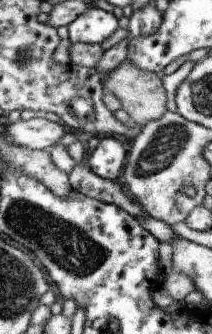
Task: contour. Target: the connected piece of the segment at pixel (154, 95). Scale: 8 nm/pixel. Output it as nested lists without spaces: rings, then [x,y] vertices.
[[[130,58],[114,72],[105,74],[103,81],[106,90],[116,94],[122,100],[123,108],[130,115],[133,124],[146,126],[152,120],[160,120],[168,112],[170,98],[166,96],[166,86],[164,86],[162,78],[156,72],[148,72],[148,70],[136,66]]]

